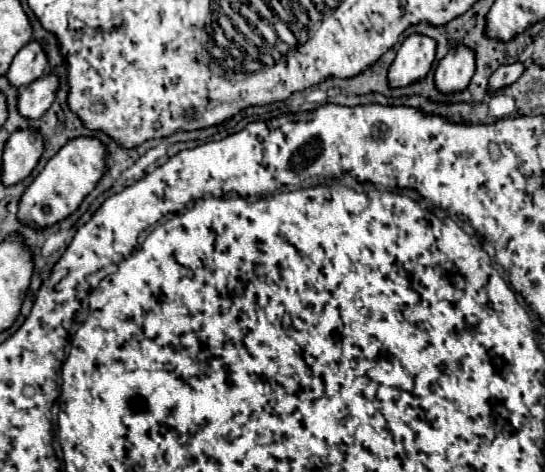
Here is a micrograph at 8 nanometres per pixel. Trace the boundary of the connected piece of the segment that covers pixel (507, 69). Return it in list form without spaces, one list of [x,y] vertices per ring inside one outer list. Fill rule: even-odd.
[[[525,63],[503,65],[503,67],[499,67],[499,69],[491,75],[489,87],[491,87],[491,89],[501,89],[501,87],[505,87],[505,85],[511,85],[511,83],[515,83],[515,81],[523,75],[525,69],[527,69]]]

